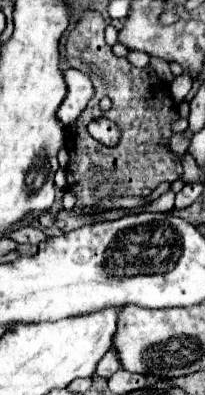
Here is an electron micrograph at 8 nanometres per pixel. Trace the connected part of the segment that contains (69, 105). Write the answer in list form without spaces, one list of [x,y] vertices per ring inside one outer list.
[[[68,69],[68,71],[64,71],[64,77],[66,77],[66,83],[68,83],[68,95],[58,109],[58,119],[64,125],[70,125],[86,109],[88,101],[94,95],[94,87],[92,87],[88,73]]]

